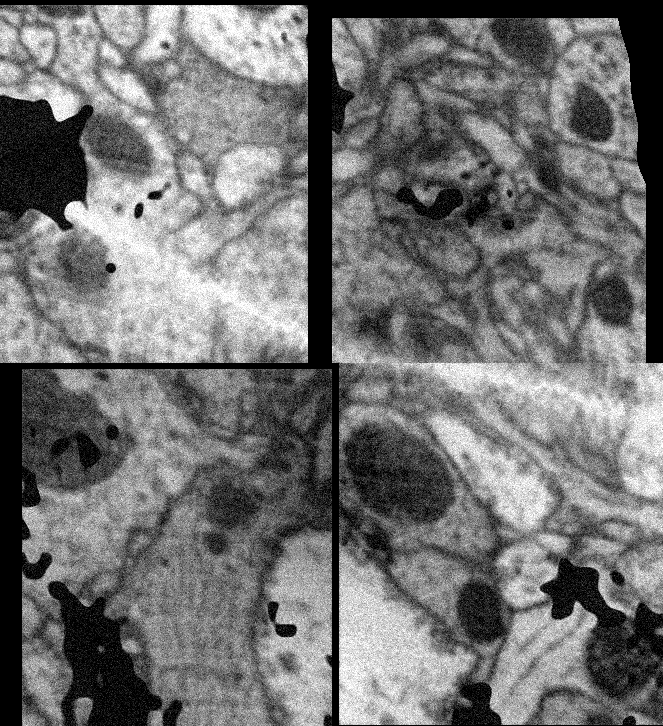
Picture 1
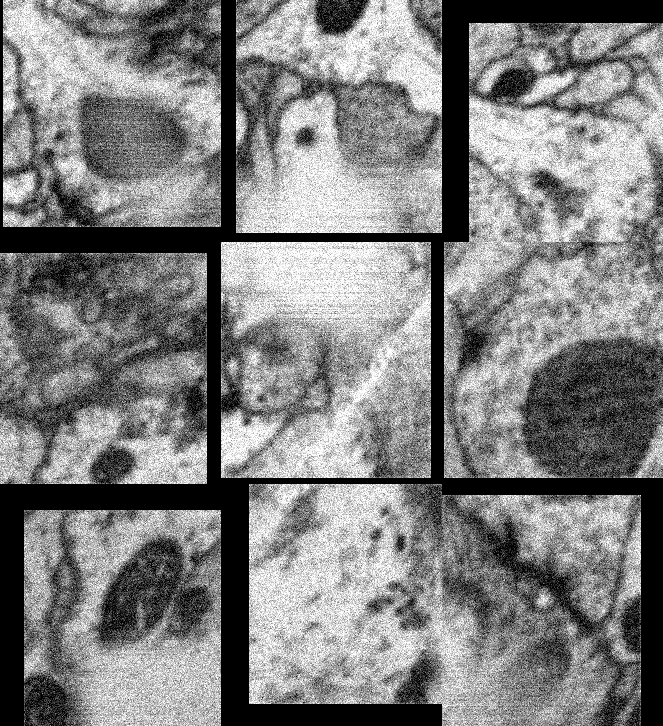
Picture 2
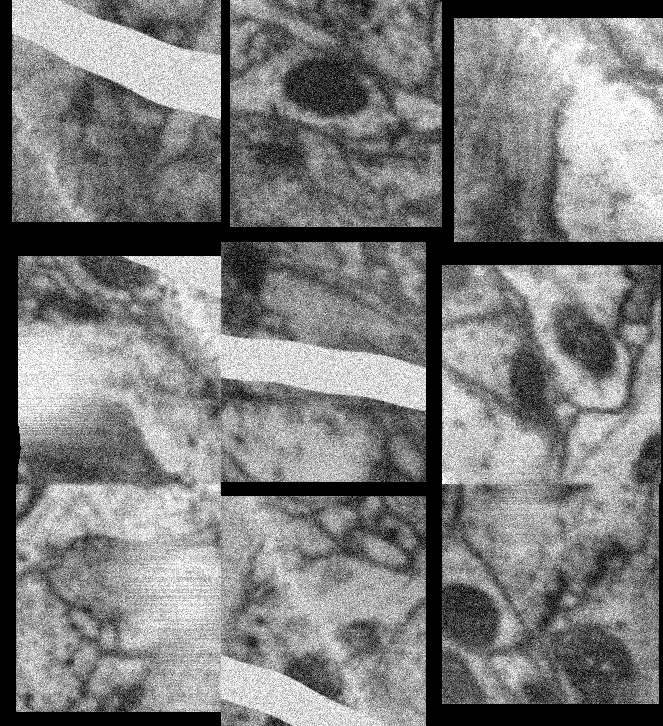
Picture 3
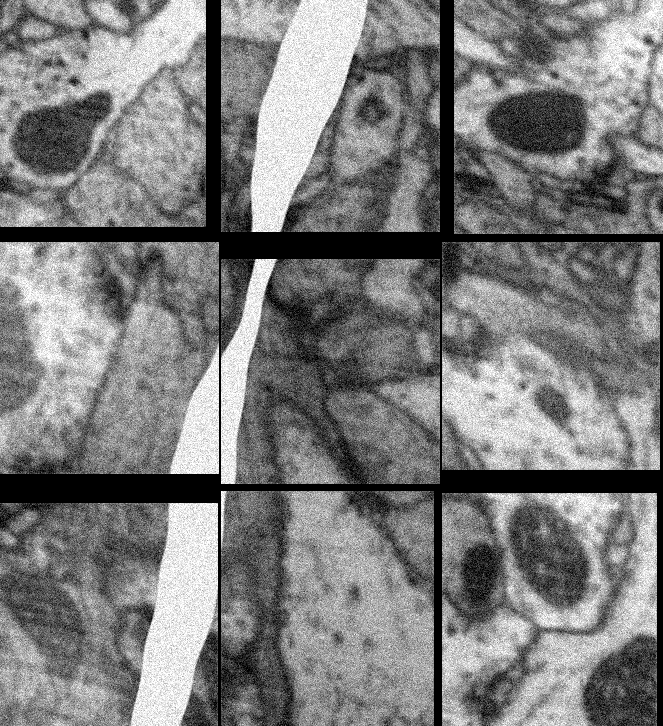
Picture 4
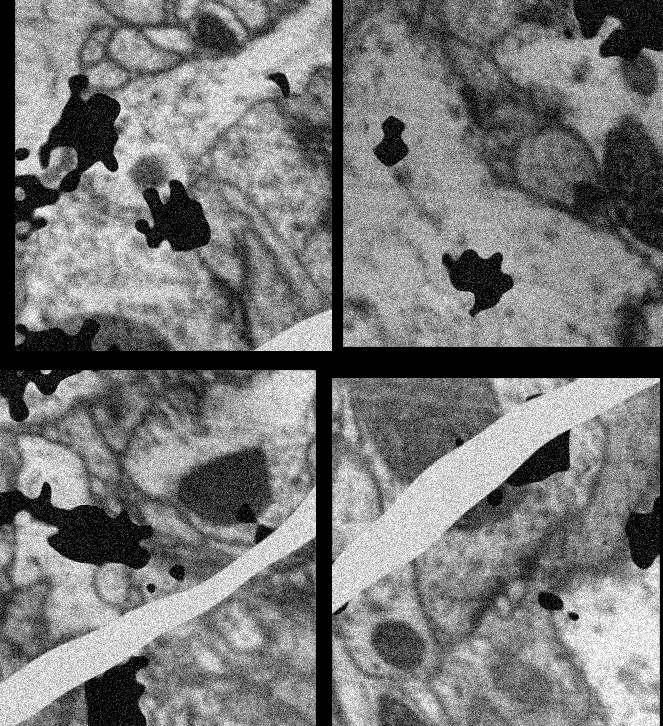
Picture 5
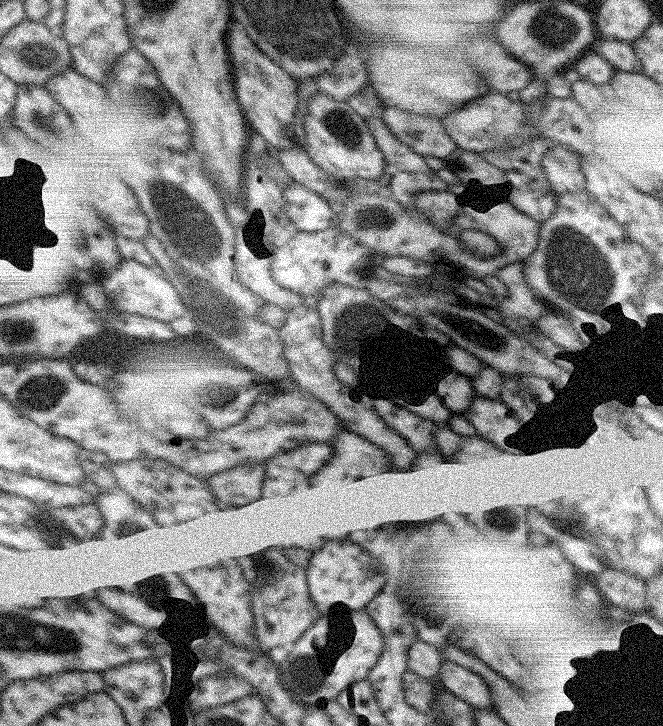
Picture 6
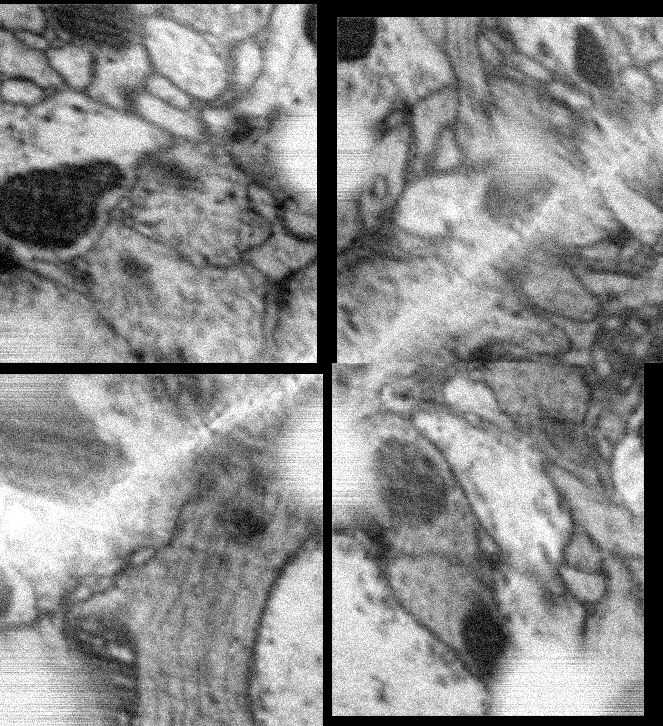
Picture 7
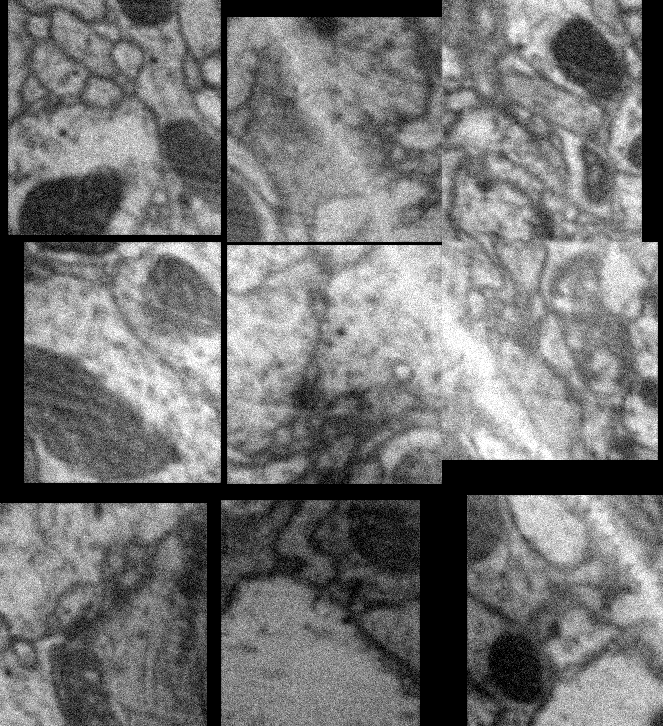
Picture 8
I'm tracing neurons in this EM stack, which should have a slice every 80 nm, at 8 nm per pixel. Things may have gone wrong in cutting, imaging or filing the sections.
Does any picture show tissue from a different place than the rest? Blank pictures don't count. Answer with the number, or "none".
6

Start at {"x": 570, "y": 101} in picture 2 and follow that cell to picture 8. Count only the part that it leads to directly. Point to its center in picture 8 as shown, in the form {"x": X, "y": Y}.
{"x": 76, "y": 36}

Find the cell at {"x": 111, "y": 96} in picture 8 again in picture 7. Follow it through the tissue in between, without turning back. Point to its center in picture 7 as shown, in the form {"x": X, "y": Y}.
{"x": 12, "y": 91}

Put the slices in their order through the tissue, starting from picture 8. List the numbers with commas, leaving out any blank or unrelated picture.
8, 1, 7, 3, 4, 2, 5

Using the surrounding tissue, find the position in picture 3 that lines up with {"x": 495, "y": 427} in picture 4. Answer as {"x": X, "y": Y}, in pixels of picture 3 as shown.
{"x": 285, "y": 472}

